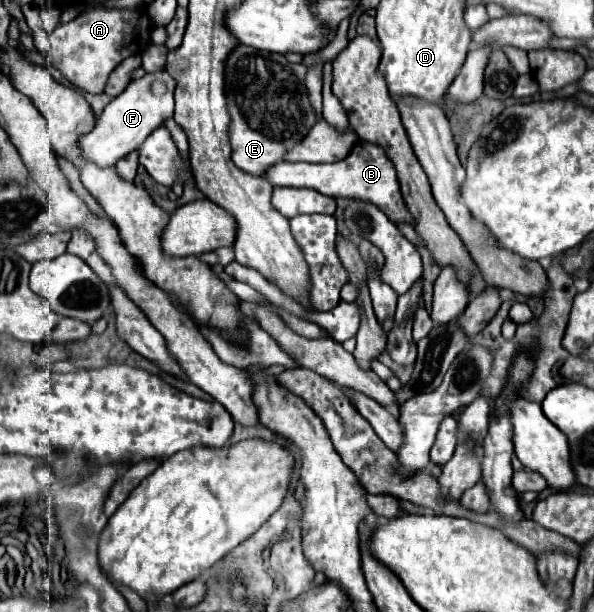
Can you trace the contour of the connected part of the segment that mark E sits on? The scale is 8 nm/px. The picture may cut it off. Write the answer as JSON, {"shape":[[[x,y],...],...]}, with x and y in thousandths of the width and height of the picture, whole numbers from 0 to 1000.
{"shape":[[[401,72],[384,92],[377,118],[387,186],[384,222],[394,268],[418,284],[441,284],[471,265],[481,245],[498,239],[532,203],[532,186],[525,183],[512,141],[515,108],[488,105],[475,88]]]}

